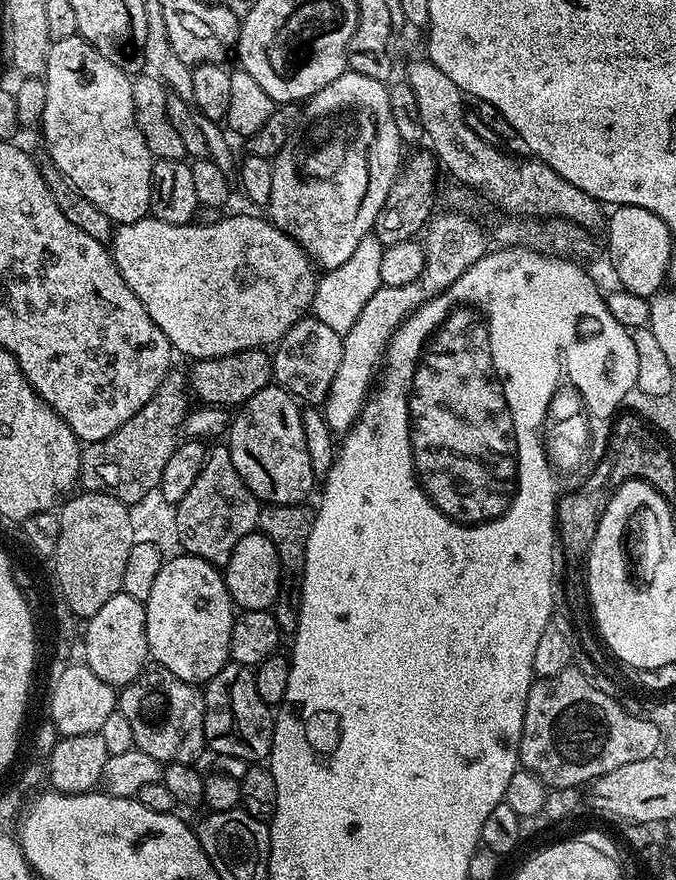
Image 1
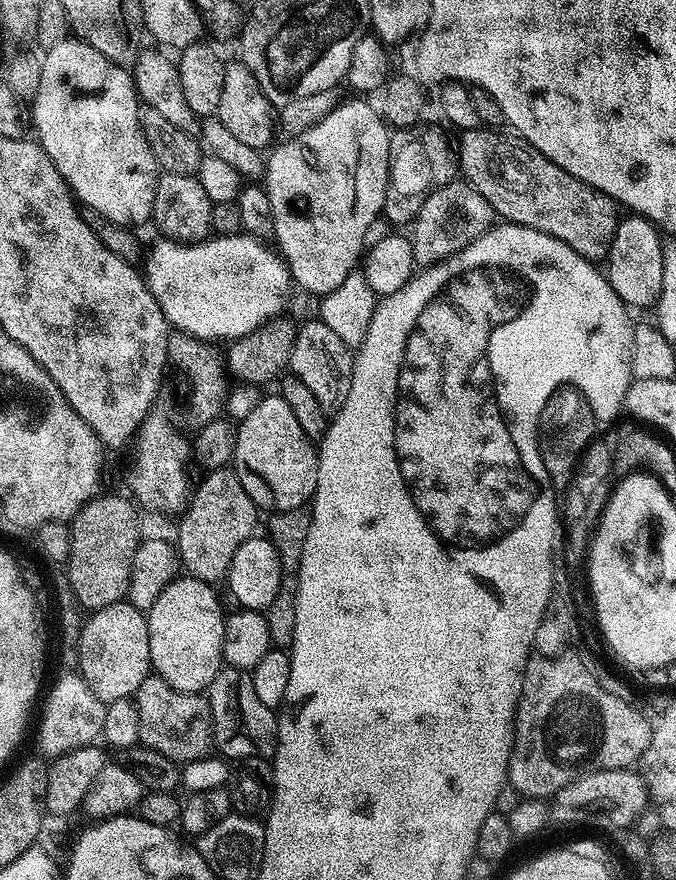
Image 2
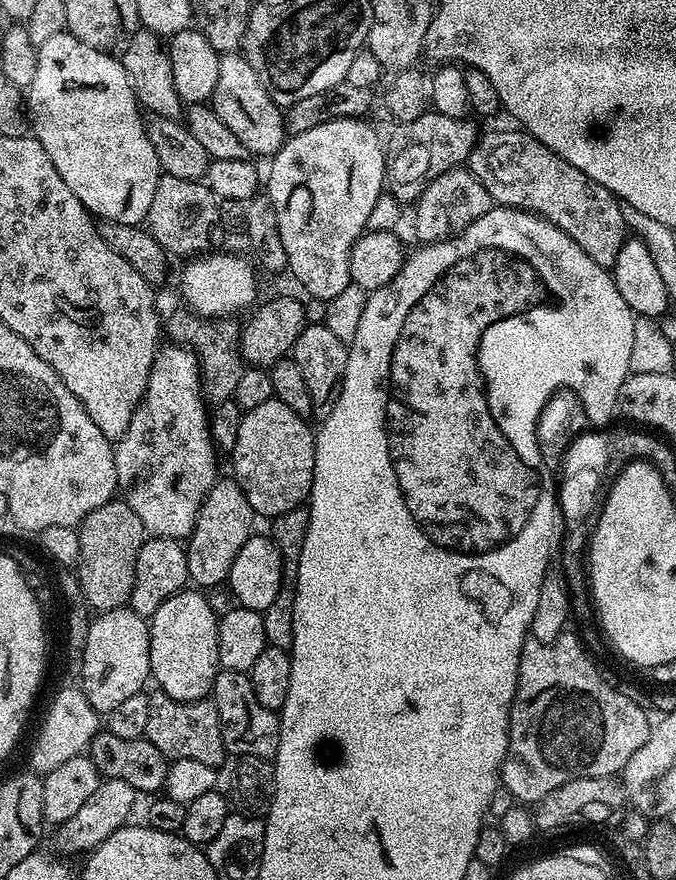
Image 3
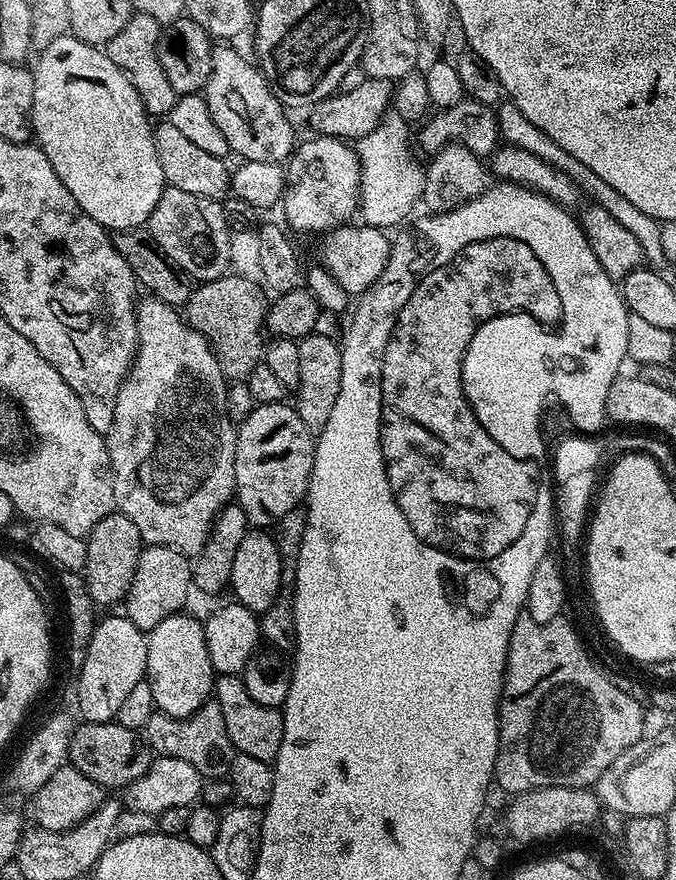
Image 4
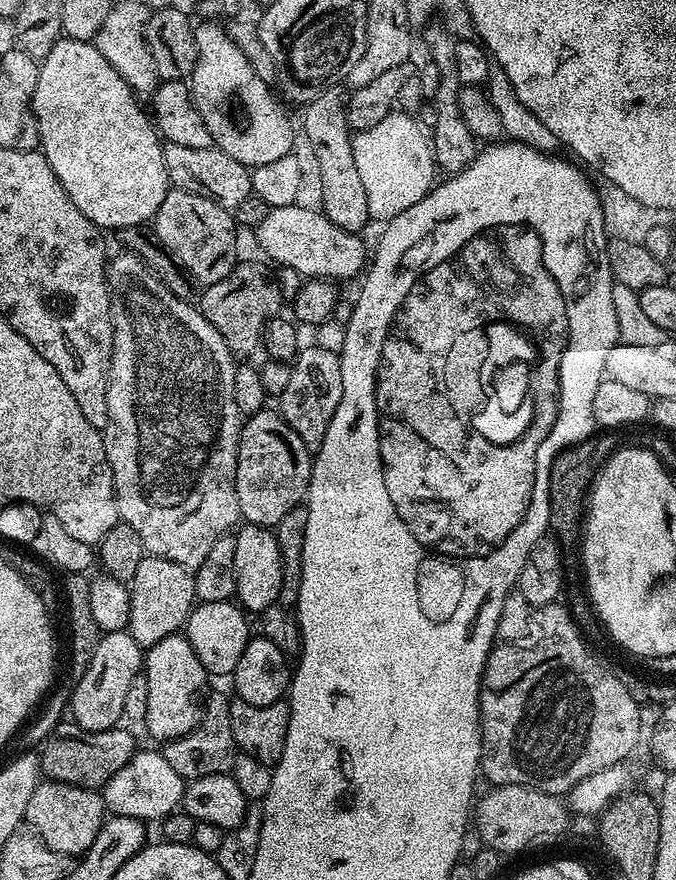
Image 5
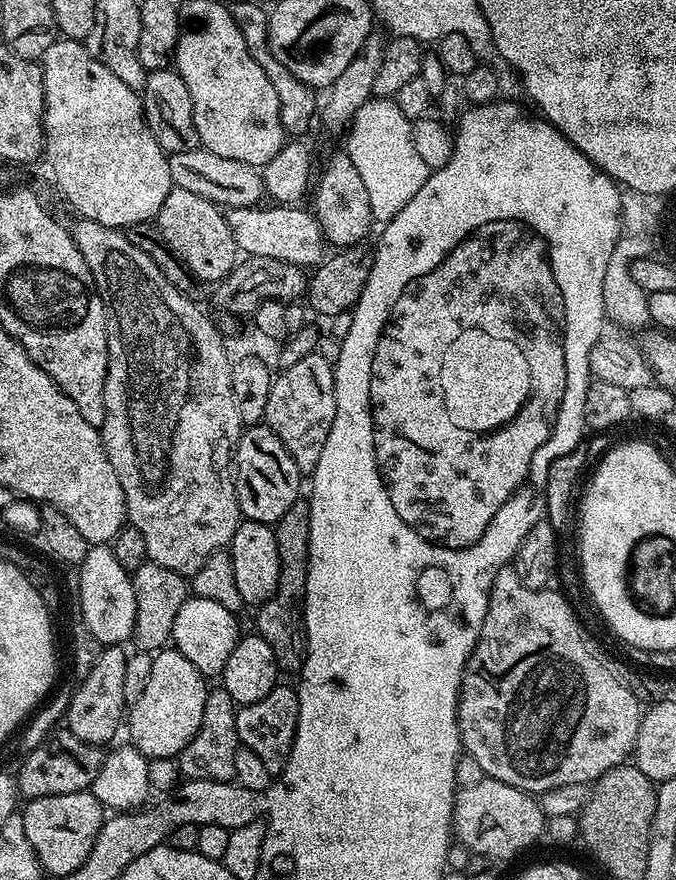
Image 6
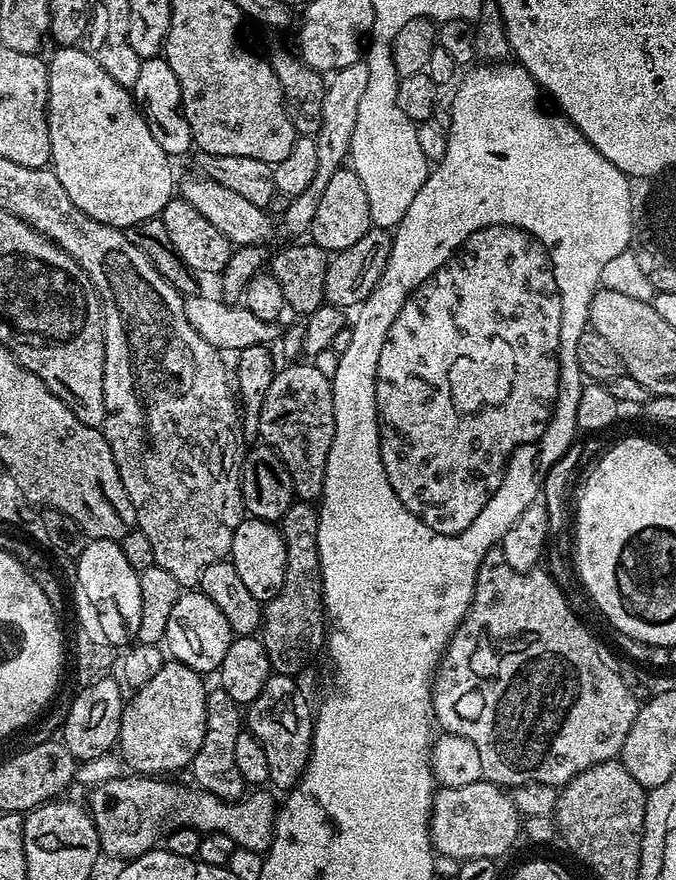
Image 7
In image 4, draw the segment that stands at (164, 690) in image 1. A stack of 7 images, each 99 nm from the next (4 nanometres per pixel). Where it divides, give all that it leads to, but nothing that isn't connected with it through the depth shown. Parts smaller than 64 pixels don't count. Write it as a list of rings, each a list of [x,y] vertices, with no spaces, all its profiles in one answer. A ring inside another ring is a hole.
[[[210,698],[194,714],[186,718],[174,718],[170,714],[157,711],[142,729],[149,748],[157,757],[169,756],[190,762],[204,778],[224,778],[232,771],[232,759],[237,756],[236,747],[226,734],[226,721],[222,719],[222,706],[215,698]]]

